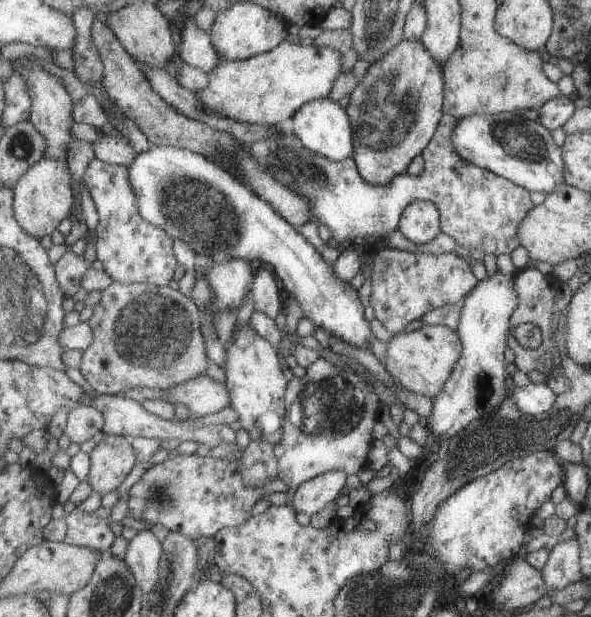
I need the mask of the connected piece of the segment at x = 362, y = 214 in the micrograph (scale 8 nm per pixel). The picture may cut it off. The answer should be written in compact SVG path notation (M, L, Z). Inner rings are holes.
M444 114L436 135L421 151L425 157L425 169L419 175L414 176L405 171L400 173L391 184L384 186L366 182L360 174L354 156L340 162L333 161L310 150L294 133L281 133L277 138L252 143L250 152L260 164L265 164L281 183L289 186L295 193L305 196L312 203L314 217L328 227L332 237L337 241L357 243L361 240L380 240L399 227L401 216L408 205L415 200L427 200L435 203L440 209L442 233L449 234L458 245L467 247L469 250L479 249L495 256L503 255L503 253L511 255L521 246L520 225L524 223L524 219L536 205L528 189L460 157L452 144L452 135L458 121L453 114Z

